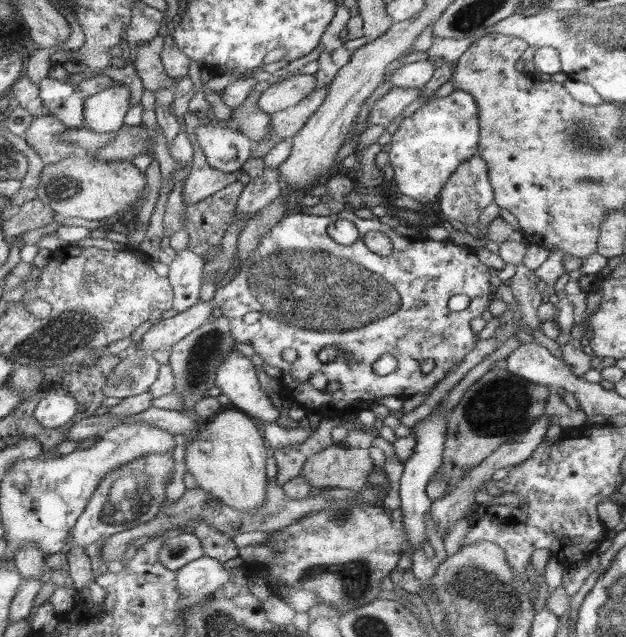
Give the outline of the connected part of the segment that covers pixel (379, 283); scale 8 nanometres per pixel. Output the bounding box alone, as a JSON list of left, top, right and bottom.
[211,176,491,418]

